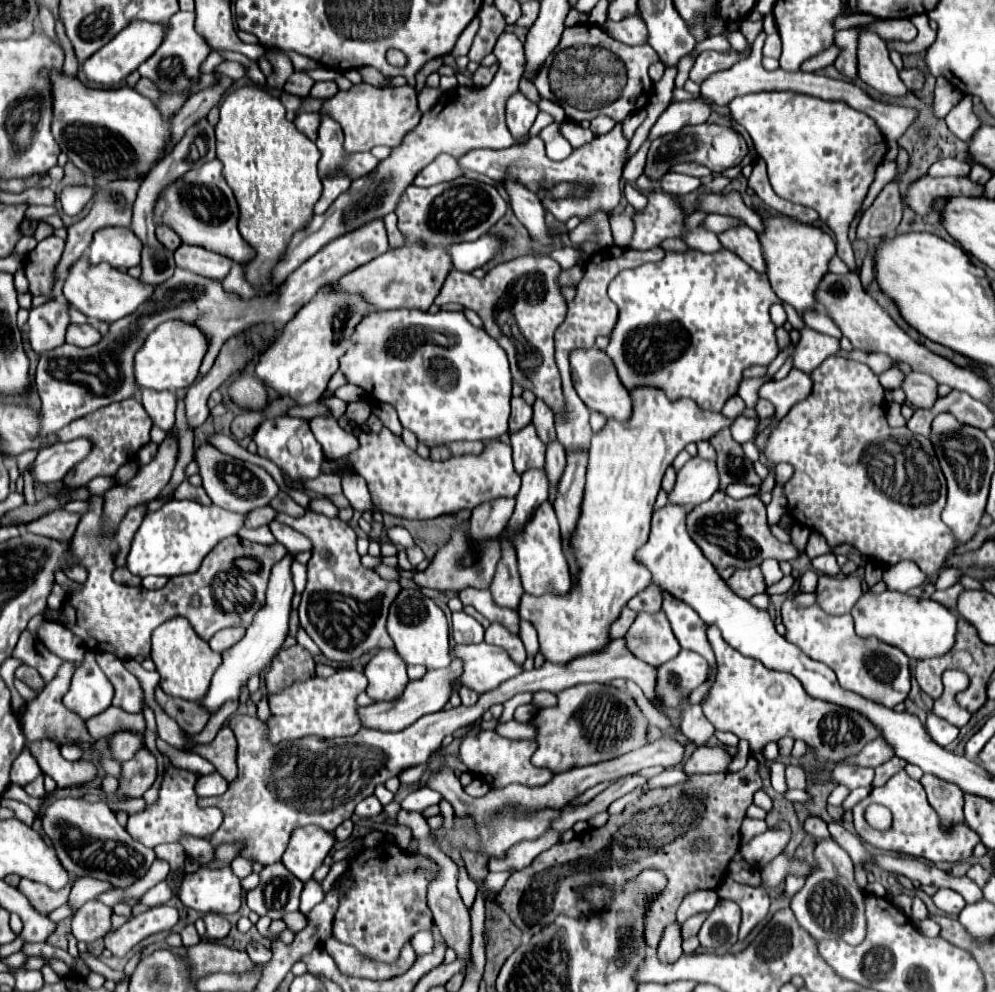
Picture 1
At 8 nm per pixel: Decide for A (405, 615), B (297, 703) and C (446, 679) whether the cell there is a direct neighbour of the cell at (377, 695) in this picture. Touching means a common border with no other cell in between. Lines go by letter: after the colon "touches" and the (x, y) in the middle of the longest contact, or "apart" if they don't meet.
A: touches (400, 656)
B: touches (365, 677)
C: touches (396, 697)

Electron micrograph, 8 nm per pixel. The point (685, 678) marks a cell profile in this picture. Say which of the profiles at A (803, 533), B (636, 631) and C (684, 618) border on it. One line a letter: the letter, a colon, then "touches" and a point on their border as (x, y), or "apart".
A: apart
B: touches (670, 659)
C: touches (699, 655)

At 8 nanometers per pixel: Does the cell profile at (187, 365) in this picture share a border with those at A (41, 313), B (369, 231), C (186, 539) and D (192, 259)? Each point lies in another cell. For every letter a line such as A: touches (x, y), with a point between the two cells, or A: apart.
A: apart
B: touches (153, 331)
C: apart
D: apart

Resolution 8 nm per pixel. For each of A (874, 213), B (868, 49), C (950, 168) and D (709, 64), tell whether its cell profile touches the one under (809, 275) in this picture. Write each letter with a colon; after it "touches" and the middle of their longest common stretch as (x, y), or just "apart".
A: apart
B: apart
C: apart
D: apart

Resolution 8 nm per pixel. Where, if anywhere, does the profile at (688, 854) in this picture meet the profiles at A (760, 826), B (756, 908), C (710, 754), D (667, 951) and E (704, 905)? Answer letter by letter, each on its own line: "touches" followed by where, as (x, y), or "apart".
A: touches (739, 831)
B: touches (720, 883)
C: touches (708, 773)
D: touches (663, 934)
E: touches (690, 893)

